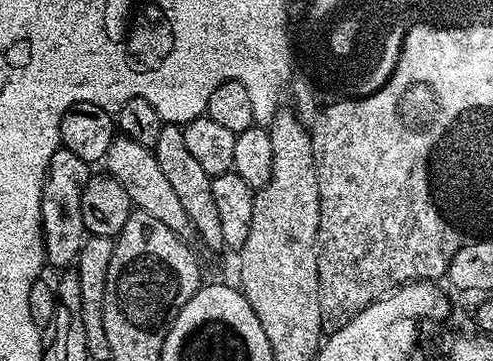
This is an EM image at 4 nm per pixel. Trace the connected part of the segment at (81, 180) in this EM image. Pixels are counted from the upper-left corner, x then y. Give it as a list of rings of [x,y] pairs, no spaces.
[[[63,149],[50,157],[50,165],[46,169],[42,201],[40,202],[40,224],[44,230],[44,258],[47,266],[68,269],[75,264],[86,238],[82,221],[82,189],[86,189],[86,181],[90,177],[90,165]]]

